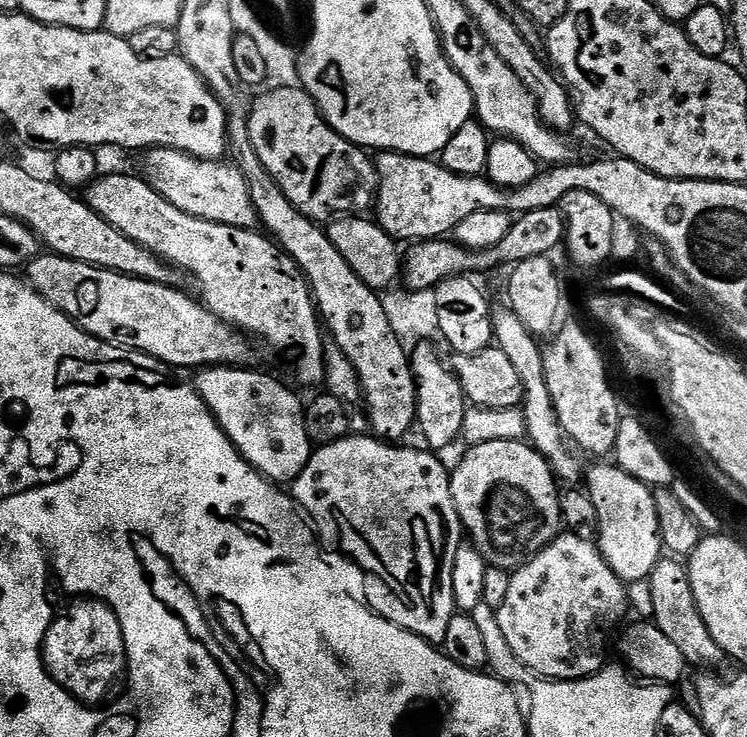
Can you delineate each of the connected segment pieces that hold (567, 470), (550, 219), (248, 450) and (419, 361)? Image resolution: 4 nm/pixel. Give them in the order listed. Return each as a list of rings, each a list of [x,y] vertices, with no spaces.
[[[507,306],[497,307],[492,313],[492,335],[495,347],[510,358],[510,363],[514,366],[514,374],[522,382],[524,398],[522,401],[522,411],[526,418],[527,439],[537,452],[542,453],[545,460],[552,465],[552,471],[556,473],[561,481],[581,479],[582,468],[574,457],[568,453],[569,445],[566,443],[564,429],[558,422],[558,414],[554,410],[554,398],[550,398],[550,386],[546,386],[546,372],[544,370],[544,353],[537,337],[532,335],[526,326],[522,326],[522,318],[514,314]]]
[[[555,207],[519,215],[502,241],[485,251],[469,251],[455,241],[444,238],[438,241],[423,241],[413,247],[415,249],[409,256],[407,253],[402,280],[407,284],[405,287],[413,293],[435,289],[438,284],[450,277],[469,275],[472,272],[490,272],[500,266],[515,266],[526,258],[549,255],[559,243],[563,243],[565,233],[564,215],[559,207]]]
[[[217,366],[197,371],[196,380],[194,379],[196,393],[200,395],[202,402],[206,402],[226,438],[230,438],[232,445],[240,451],[250,467],[256,469],[265,480],[294,482],[308,465],[308,459],[314,451],[313,442],[306,434],[305,405],[302,400],[300,404],[299,398],[282,381],[275,380],[264,372],[251,372],[250,369],[248,366]]]
[[[425,342],[417,346],[410,355],[412,361],[412,377],[414,378],[414,386],[416,387],[416,422],[415,427],[420,428],[420,432],[424,435],[424,440],[429,449],[433,453],[443,453],[443,448],[448,448],[456,439],[461,439],[464,432],[464,423],[466,422],[466,414],[469,410],[468,396],[462,390],[462,386],[458,382],[458,378],[453,374],[451,367],[440,357],[440,352],[435,348],[434,343]]]

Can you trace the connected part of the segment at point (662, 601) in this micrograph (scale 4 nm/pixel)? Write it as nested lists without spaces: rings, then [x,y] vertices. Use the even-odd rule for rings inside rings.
[[[662,558],[654,566],[654,570],[648,575],[647,582],[650,586],[651,597],[654,600],[654,614],[652,620],[678,650],[682,650],[684,659],[689,665],[701,664],[704,670],[720,670],[726,657],[722,646],[714,642],[710,630],[706,630],[706,622],[694,602],[694,590],[690,586],[688,569],[679,559]]]

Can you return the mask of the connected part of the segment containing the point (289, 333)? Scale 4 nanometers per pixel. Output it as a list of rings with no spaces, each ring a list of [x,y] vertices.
[[[139,175],[103,176],[93,180],[86,189],[86,203],[103,220],[122,230],[126,238],[134,238],[139,244],[146,246],[146,250],[150,250],[167,264],[173,264],[191,279],[193,276],[200,287],[199,299],[218,319],[225,320],[249,337],[261,336],[272,348],[281,348],[284,352],[292,348],[292,356],[296,359],[296,380],[302,387],[312,388],[315,384],[320,386],[325,383],[322,320],[308,281],[305,280],[303,272],[297,269],[295,262],[285,256],[267,235],[251,228],[235,228],[194,218],[178,210],[178,206],[166,202],[166,198],[162,198],[162,194],[154,191],[147,179]]]

